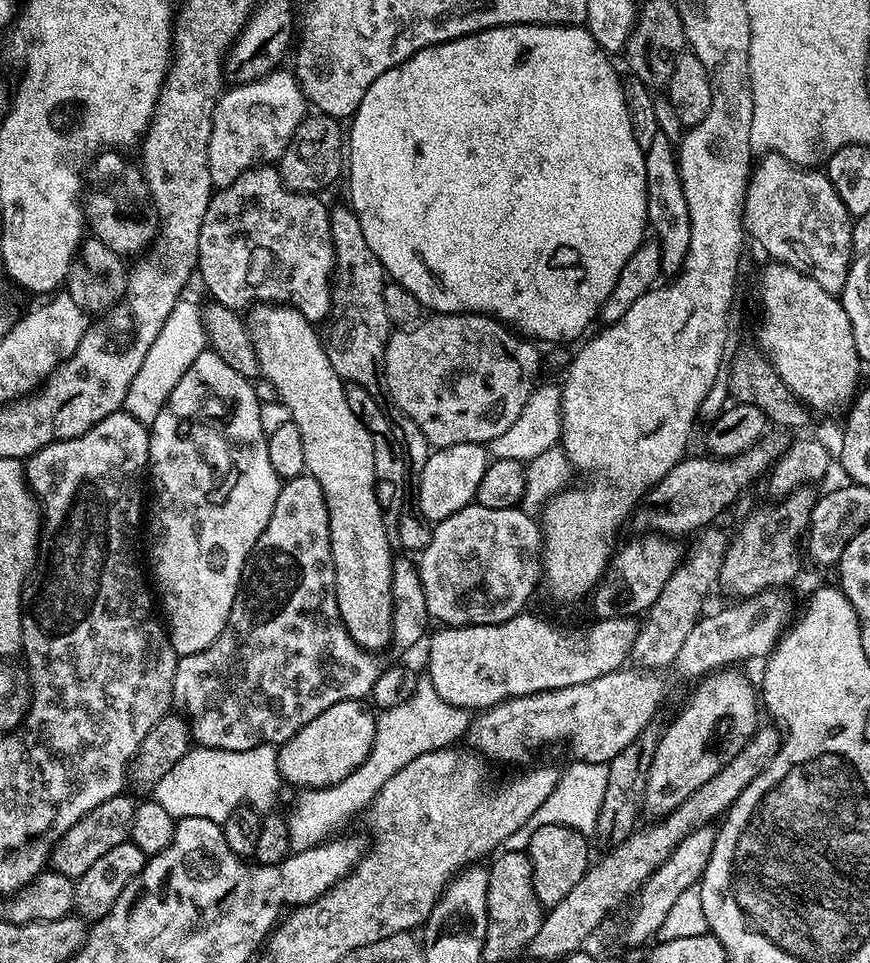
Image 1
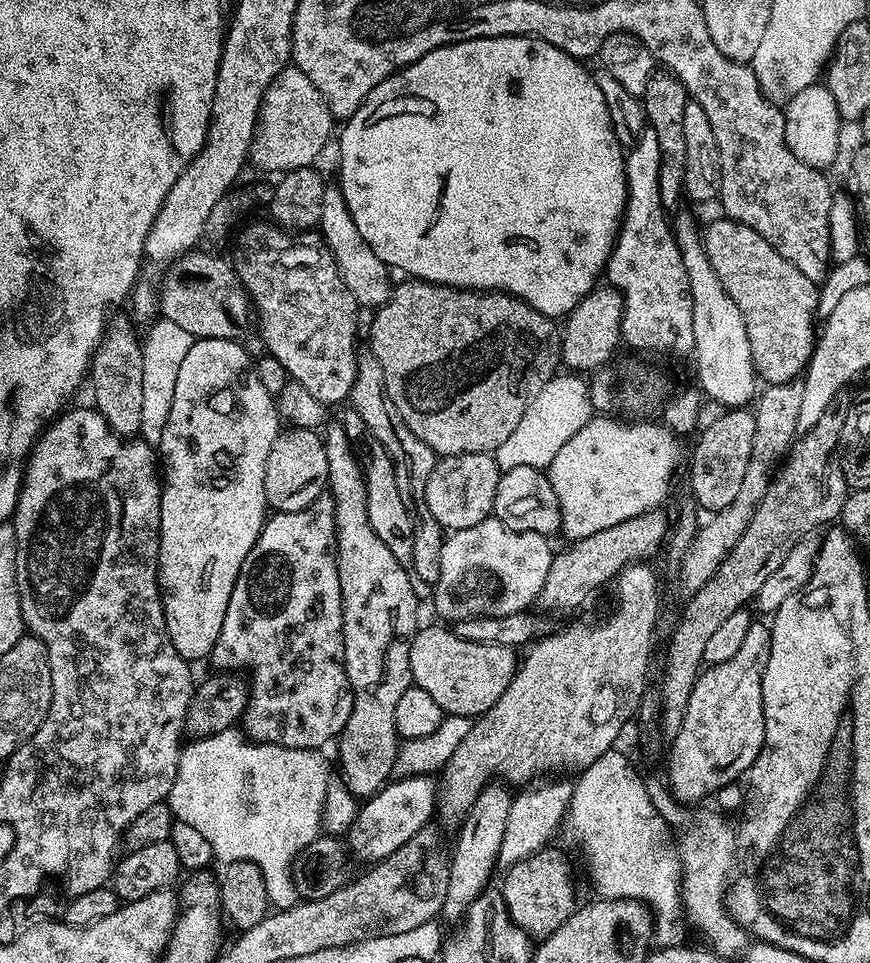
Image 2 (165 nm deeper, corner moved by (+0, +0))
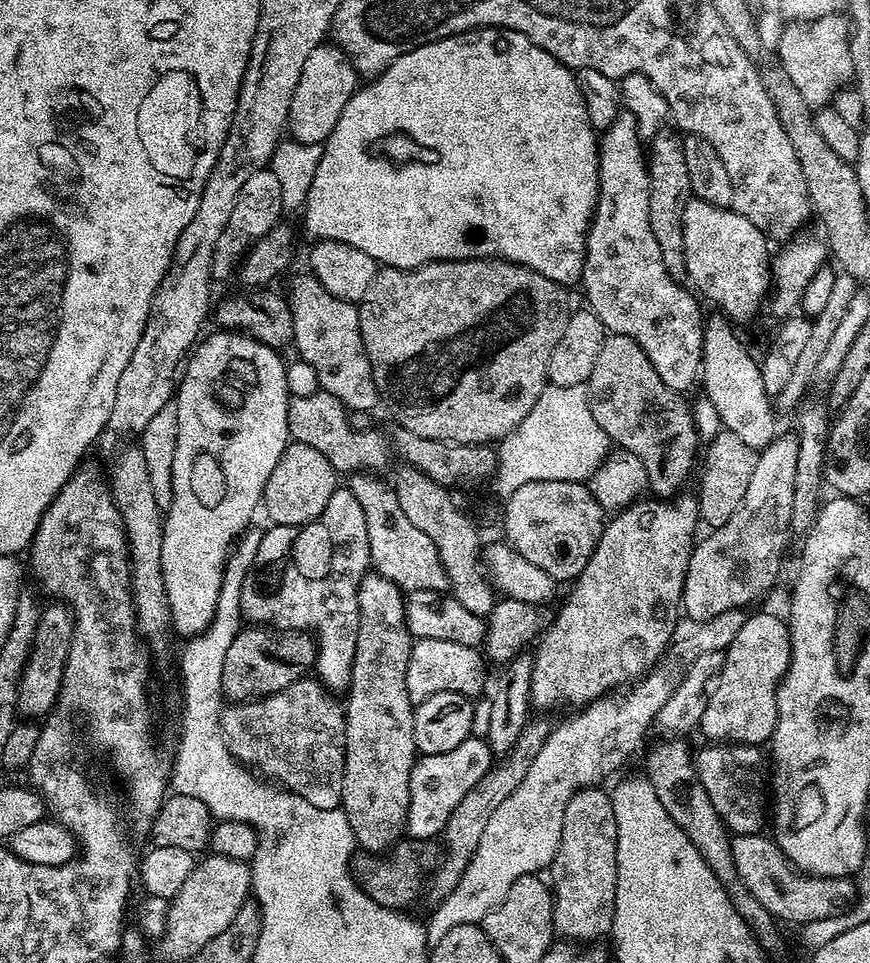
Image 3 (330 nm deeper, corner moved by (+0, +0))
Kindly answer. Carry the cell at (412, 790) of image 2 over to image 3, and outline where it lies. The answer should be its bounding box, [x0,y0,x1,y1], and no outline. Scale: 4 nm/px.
[406,738,494,840]

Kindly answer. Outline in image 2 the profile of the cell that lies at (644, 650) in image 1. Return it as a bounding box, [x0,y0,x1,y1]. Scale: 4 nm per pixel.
[680,383,802,593]

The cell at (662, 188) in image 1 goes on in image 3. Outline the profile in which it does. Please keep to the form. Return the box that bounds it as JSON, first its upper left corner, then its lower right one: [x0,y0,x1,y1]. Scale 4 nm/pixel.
[582,110,706,393]

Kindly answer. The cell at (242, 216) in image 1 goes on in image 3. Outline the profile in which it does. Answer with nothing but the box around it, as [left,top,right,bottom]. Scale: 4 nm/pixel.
[286,274,367,398]

